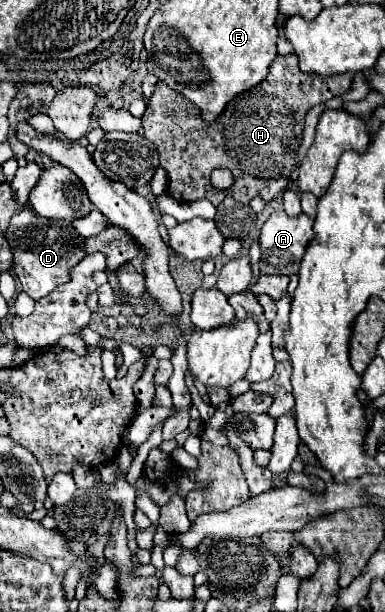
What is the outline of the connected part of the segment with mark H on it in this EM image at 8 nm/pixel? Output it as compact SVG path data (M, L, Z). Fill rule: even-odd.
M296 54L276 56L268 76L254 88L232 98L224 114L214 122L206 122L202 112L172 92L166 84L158 84L150 106L142 120L144 136L152 138L160 154L160 166L168 172L168 192L180 202L210 200L218 206L226 196L248 204L256 194L270 202L280 190L288 186L292 170L296 166L296 150L302 140L302 126L306 112L334 96L344 94L350 88L350 74L302 74ZM226 168L232 172L234 184L226 190L210 184L210 172Z

